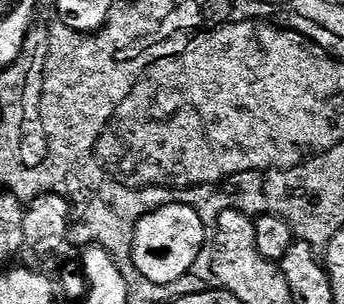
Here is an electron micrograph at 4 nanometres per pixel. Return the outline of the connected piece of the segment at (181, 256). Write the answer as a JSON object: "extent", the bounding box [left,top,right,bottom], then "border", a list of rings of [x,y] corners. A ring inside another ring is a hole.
{"extent":[131,204,209,284],"border":[[[170,204],[161,206],[147,216],[136,219],[135,228],[131,237],[131,262],[134,271],[140,272],[151,284],[175,284],[195,263],[203,252],[203,239],[208,239],[209,232],[203,229],[203,220],[199,217],[199,208],[190,208],[187,204]]]}

